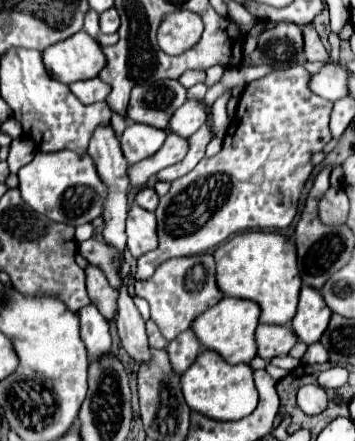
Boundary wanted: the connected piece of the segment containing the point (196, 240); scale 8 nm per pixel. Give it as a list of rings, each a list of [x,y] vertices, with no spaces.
[[[295,65],[285,71],[273,71],[271,75],[245,87],[231,119],[229,131],[223,139],[221,151],[211,159],[199,161],[191,173],[173,181],[171,191],[161,197],[157,207],[159,247],[137,259],[137,281],[151,277],[155,269],[169,259],[207,253],[239,231],[279,231],[293,221],[301,189],[305,187],[305,181],[313,171],[311,153],[321,151],[331,141],[329,115],[333,103],[311,93],[307,83],[309,73],[305,71],[305,67]]]

